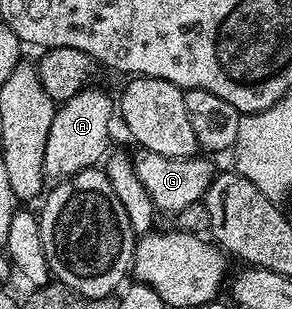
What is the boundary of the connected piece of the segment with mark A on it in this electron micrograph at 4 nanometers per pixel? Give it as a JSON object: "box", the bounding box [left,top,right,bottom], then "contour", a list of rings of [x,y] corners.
{"box":[44,88,116,178],"contour":[[[94,88],[81,89],[72,95],[72,99],[61,102],[55,108],[52,128],[48,130],[48,144],[44,146],[44,171],[47,178],[71,177],[85,169],[95,168],[107,156],[111,148],[110,120],[116,117],[116,101],[104,90]]]}

